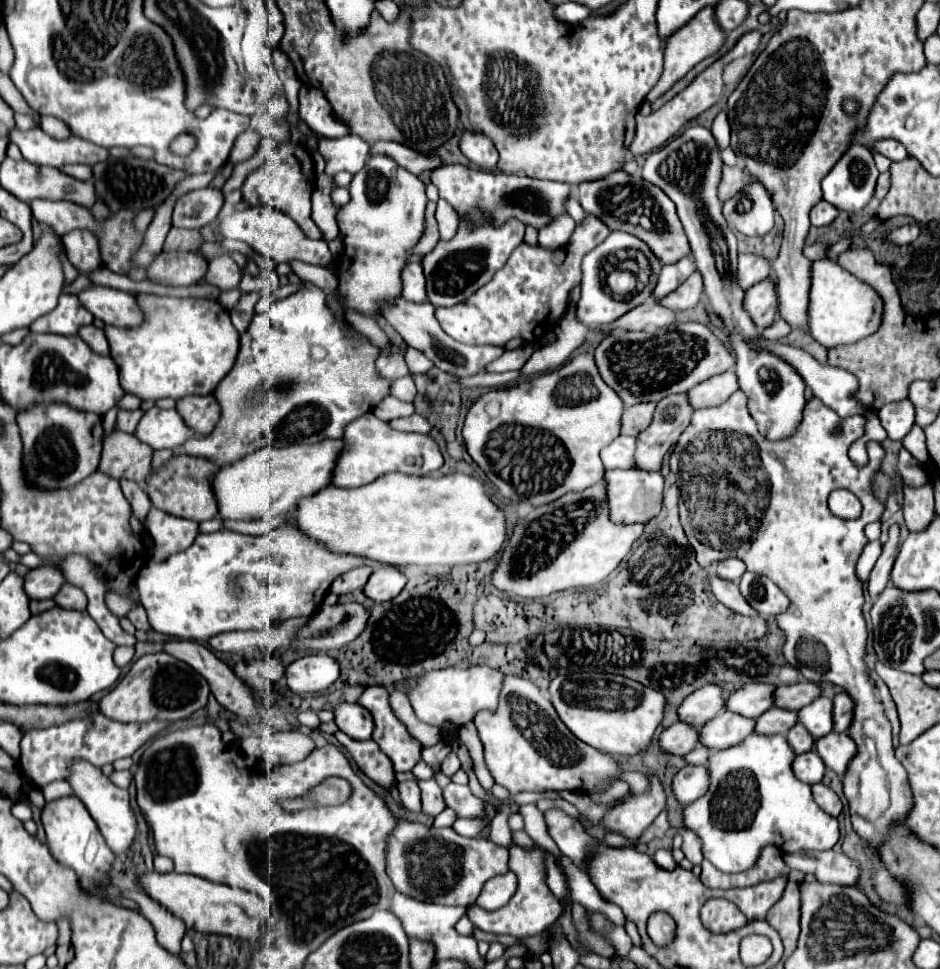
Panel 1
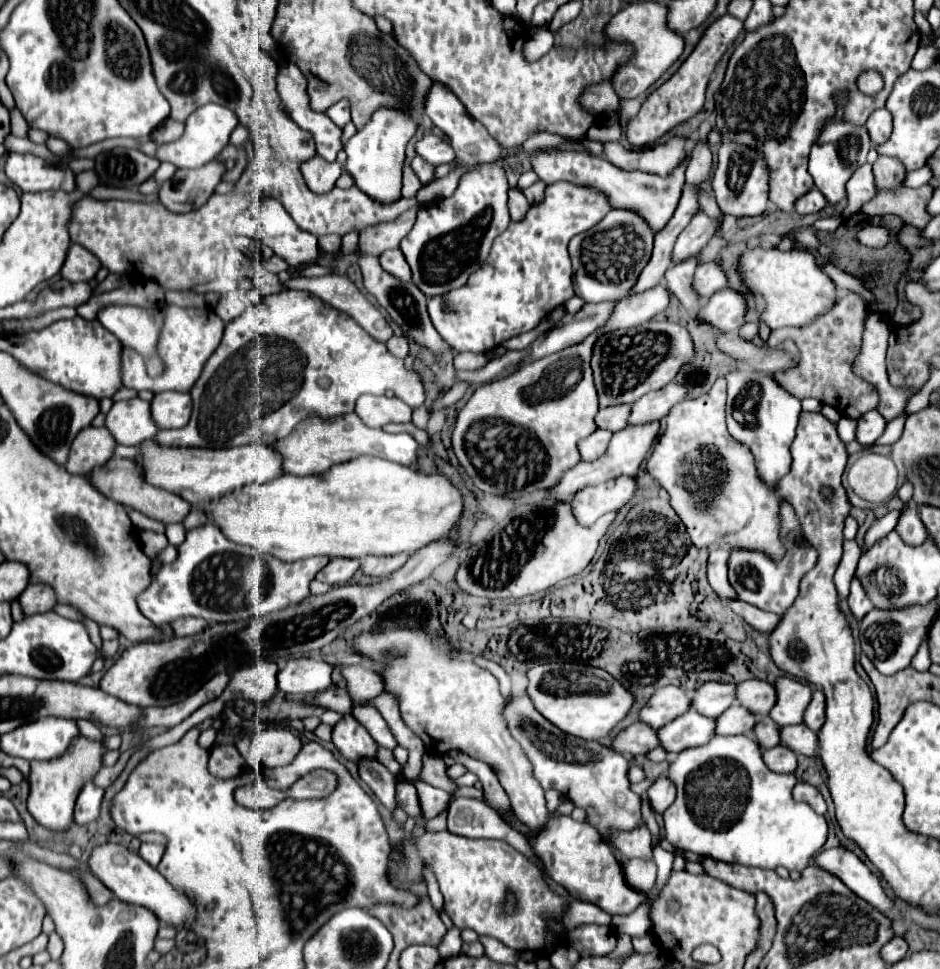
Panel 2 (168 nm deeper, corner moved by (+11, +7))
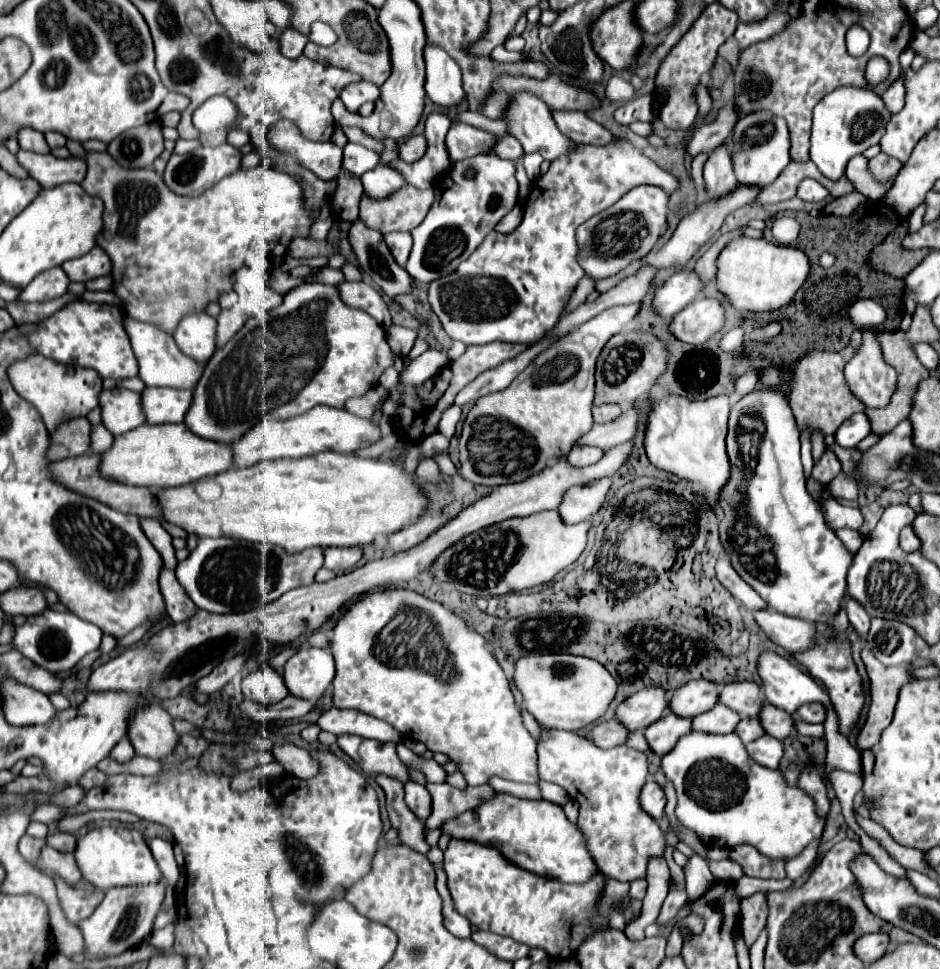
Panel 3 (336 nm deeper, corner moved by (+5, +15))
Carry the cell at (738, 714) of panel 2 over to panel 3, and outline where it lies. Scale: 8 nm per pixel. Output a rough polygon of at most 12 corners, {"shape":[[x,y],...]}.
{"shape":[[718,702],[692,720],[692,730],[730,734],[740,716]]}

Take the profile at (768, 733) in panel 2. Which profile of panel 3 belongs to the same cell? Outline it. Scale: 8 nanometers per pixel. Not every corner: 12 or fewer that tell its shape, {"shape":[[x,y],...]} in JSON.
{"shape":[[742,718],[736,732],[748,744],[764,736],[760,718]]}

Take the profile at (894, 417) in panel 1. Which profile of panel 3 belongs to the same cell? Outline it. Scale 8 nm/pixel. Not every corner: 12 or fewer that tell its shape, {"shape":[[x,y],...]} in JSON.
{"shape":[[864,412],[848,418],[836,432],[836,442],[854,448],[870,434]]}

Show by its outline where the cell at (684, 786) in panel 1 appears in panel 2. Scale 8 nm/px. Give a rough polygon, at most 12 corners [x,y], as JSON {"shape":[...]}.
{"shape":[[656,780],[648,790],[650,808],[662,814],[674,802],[674,784]]}

